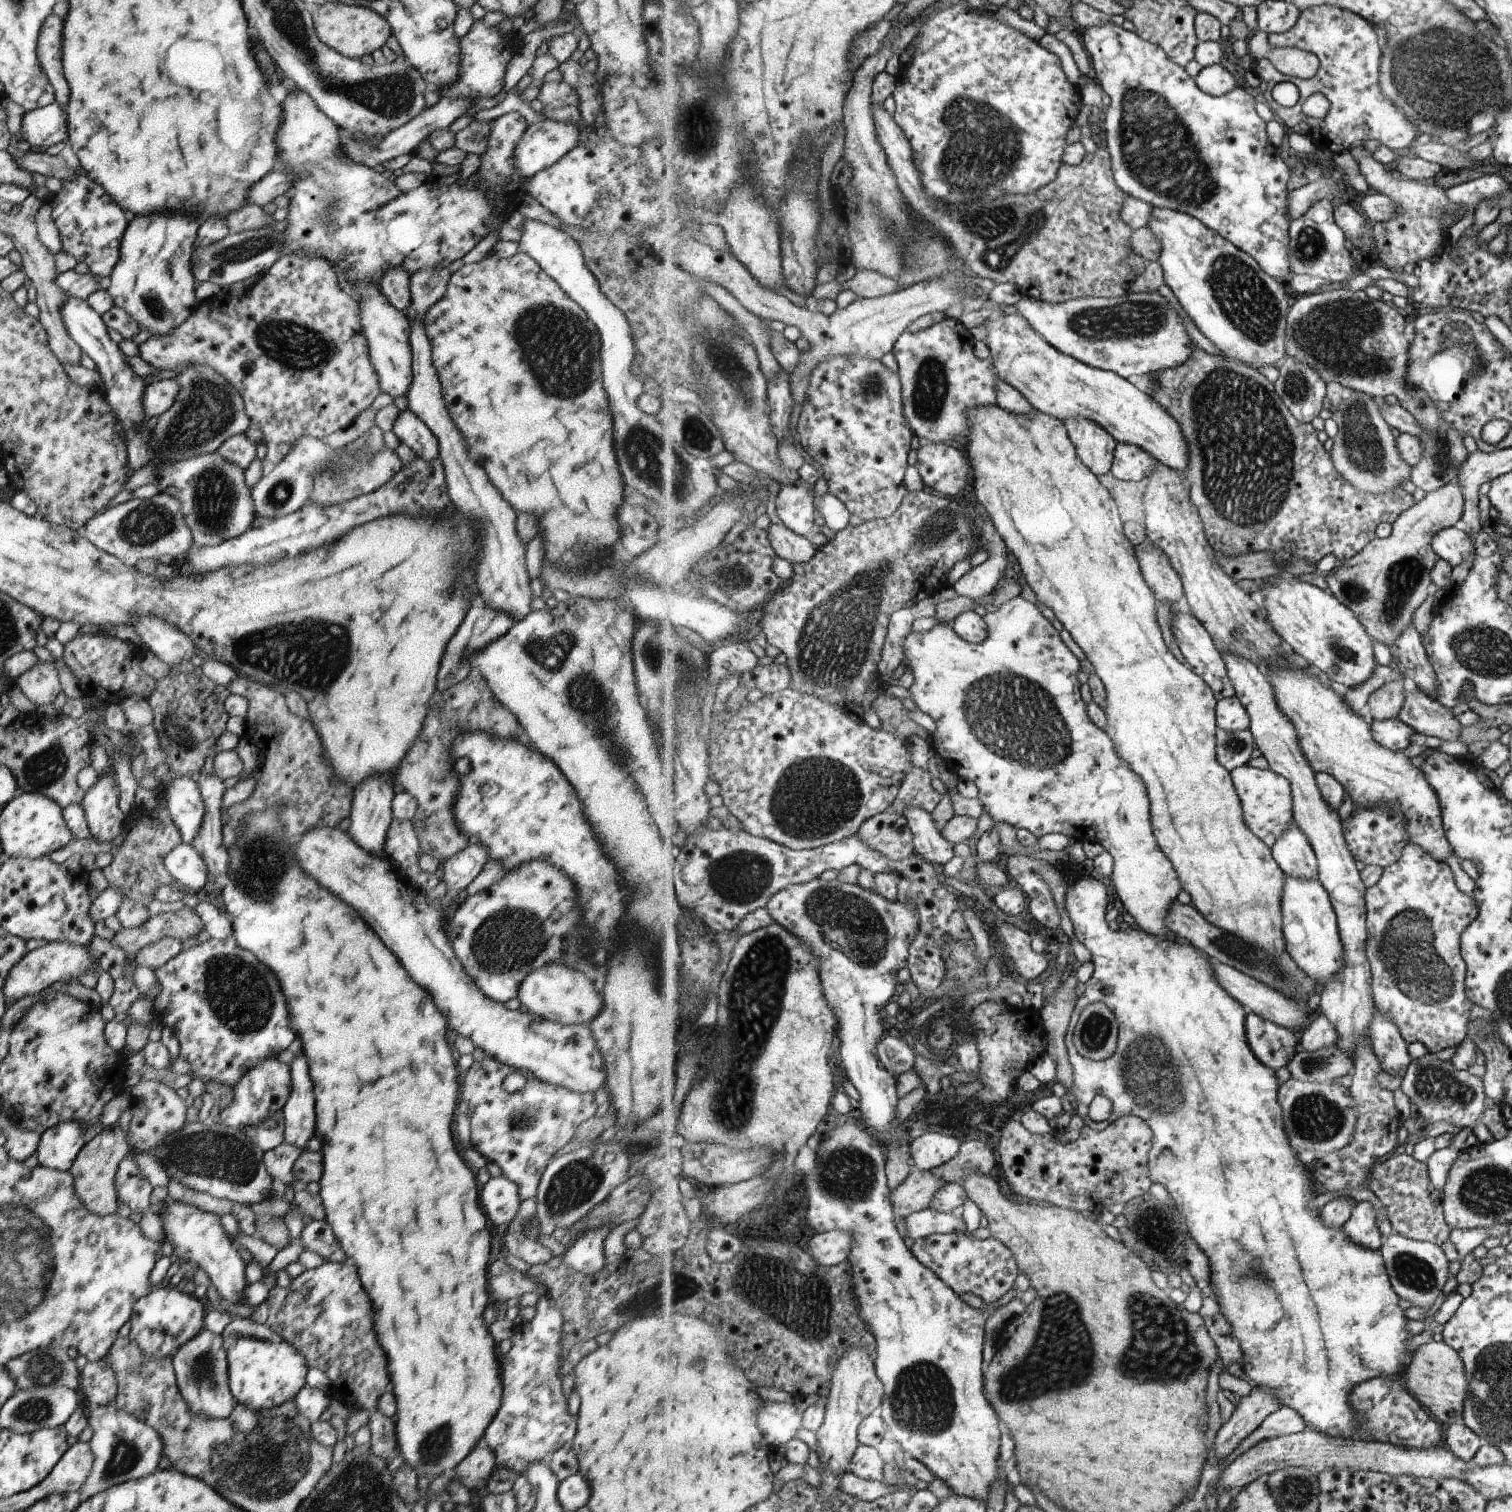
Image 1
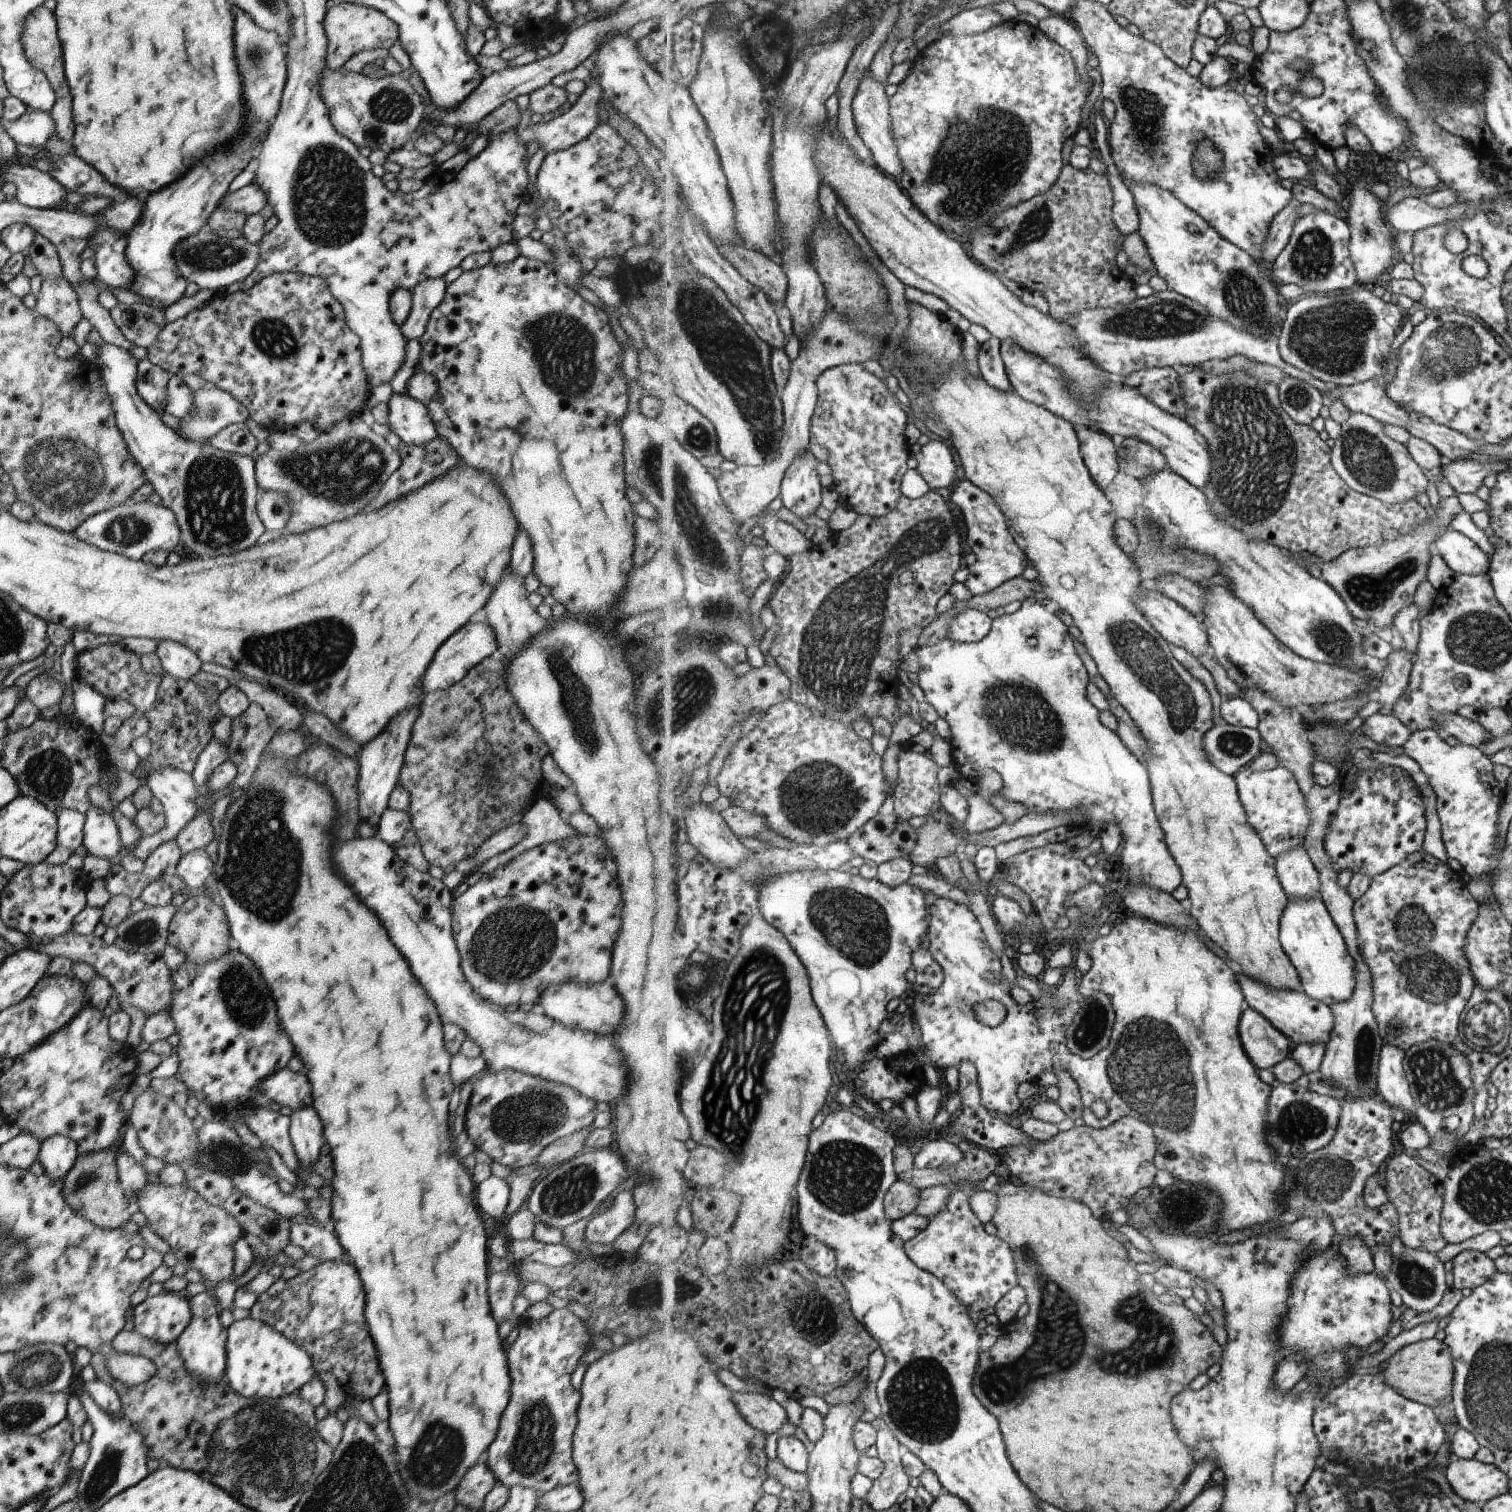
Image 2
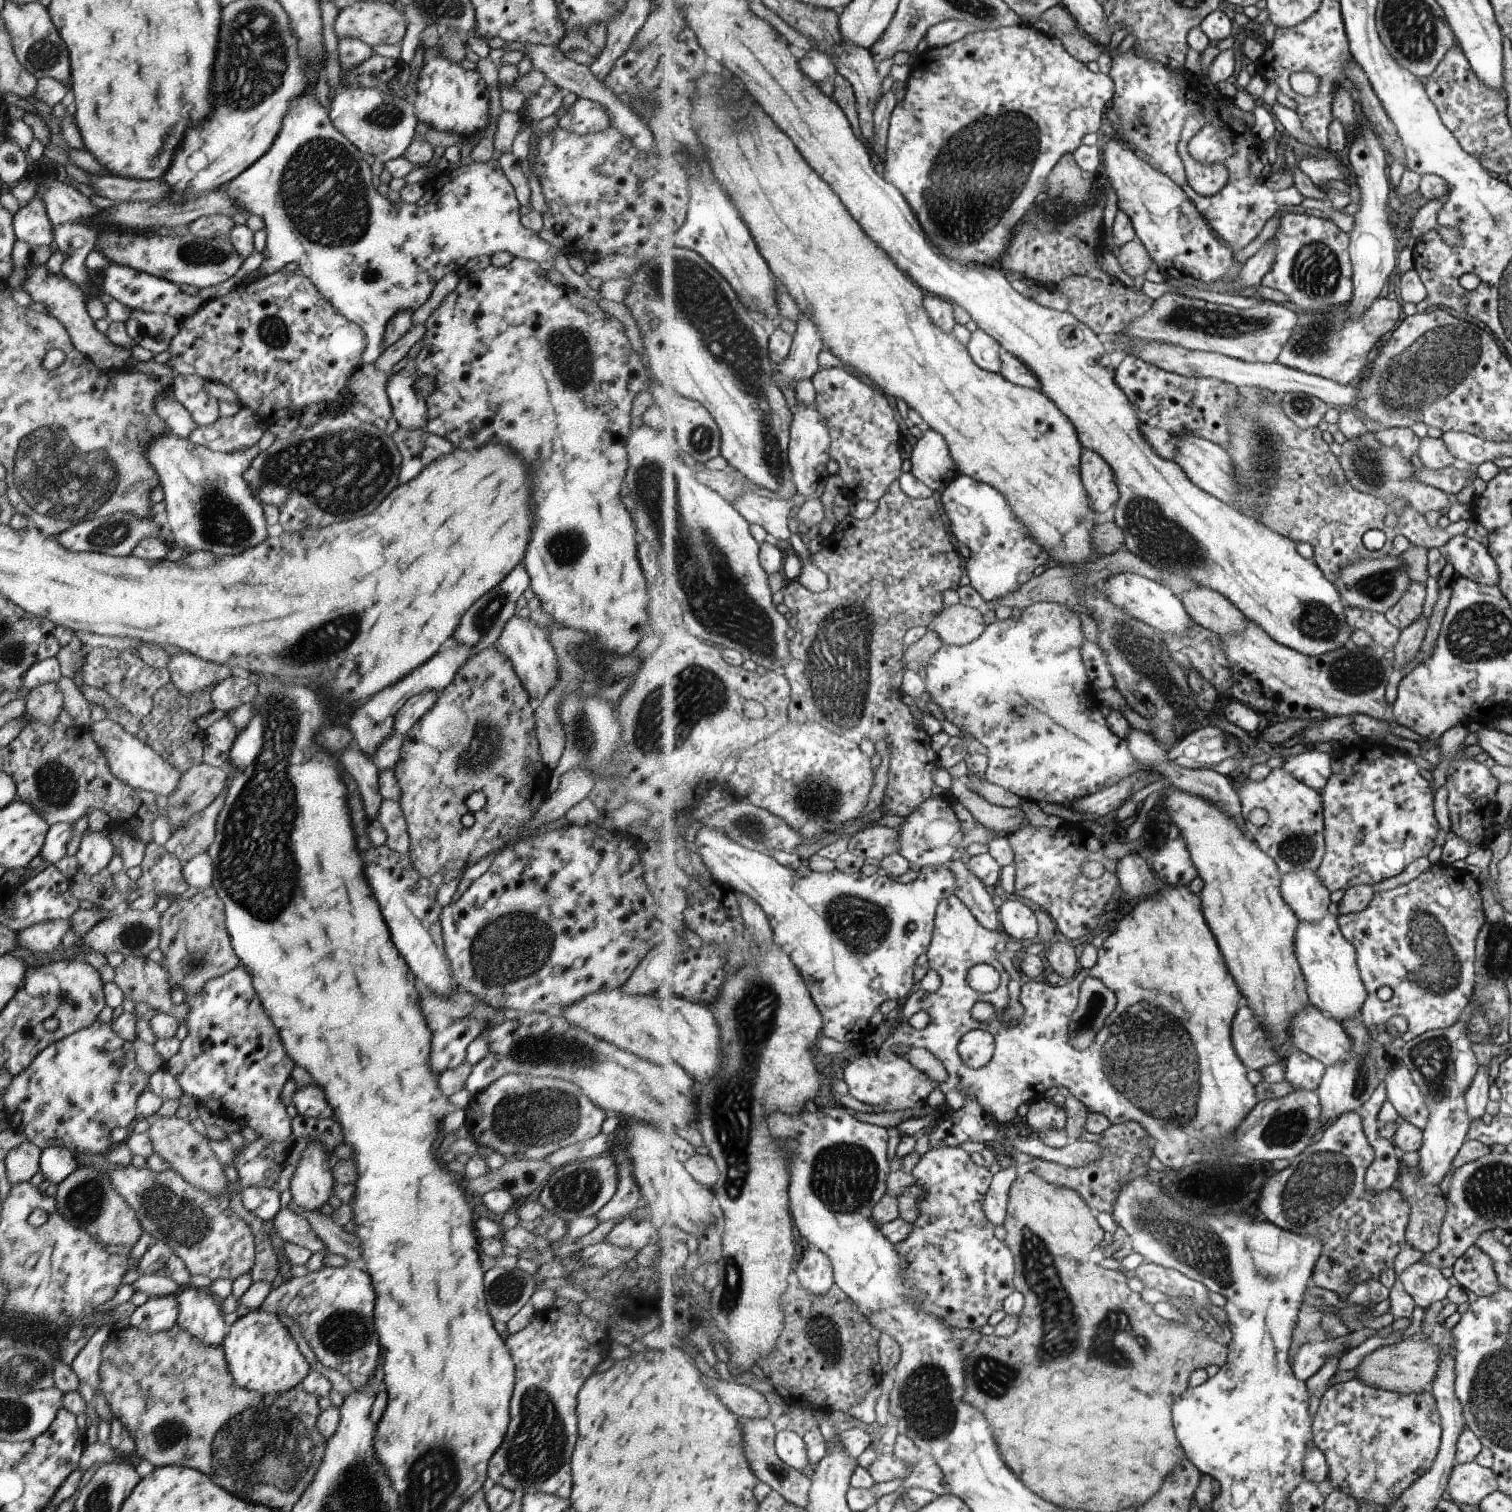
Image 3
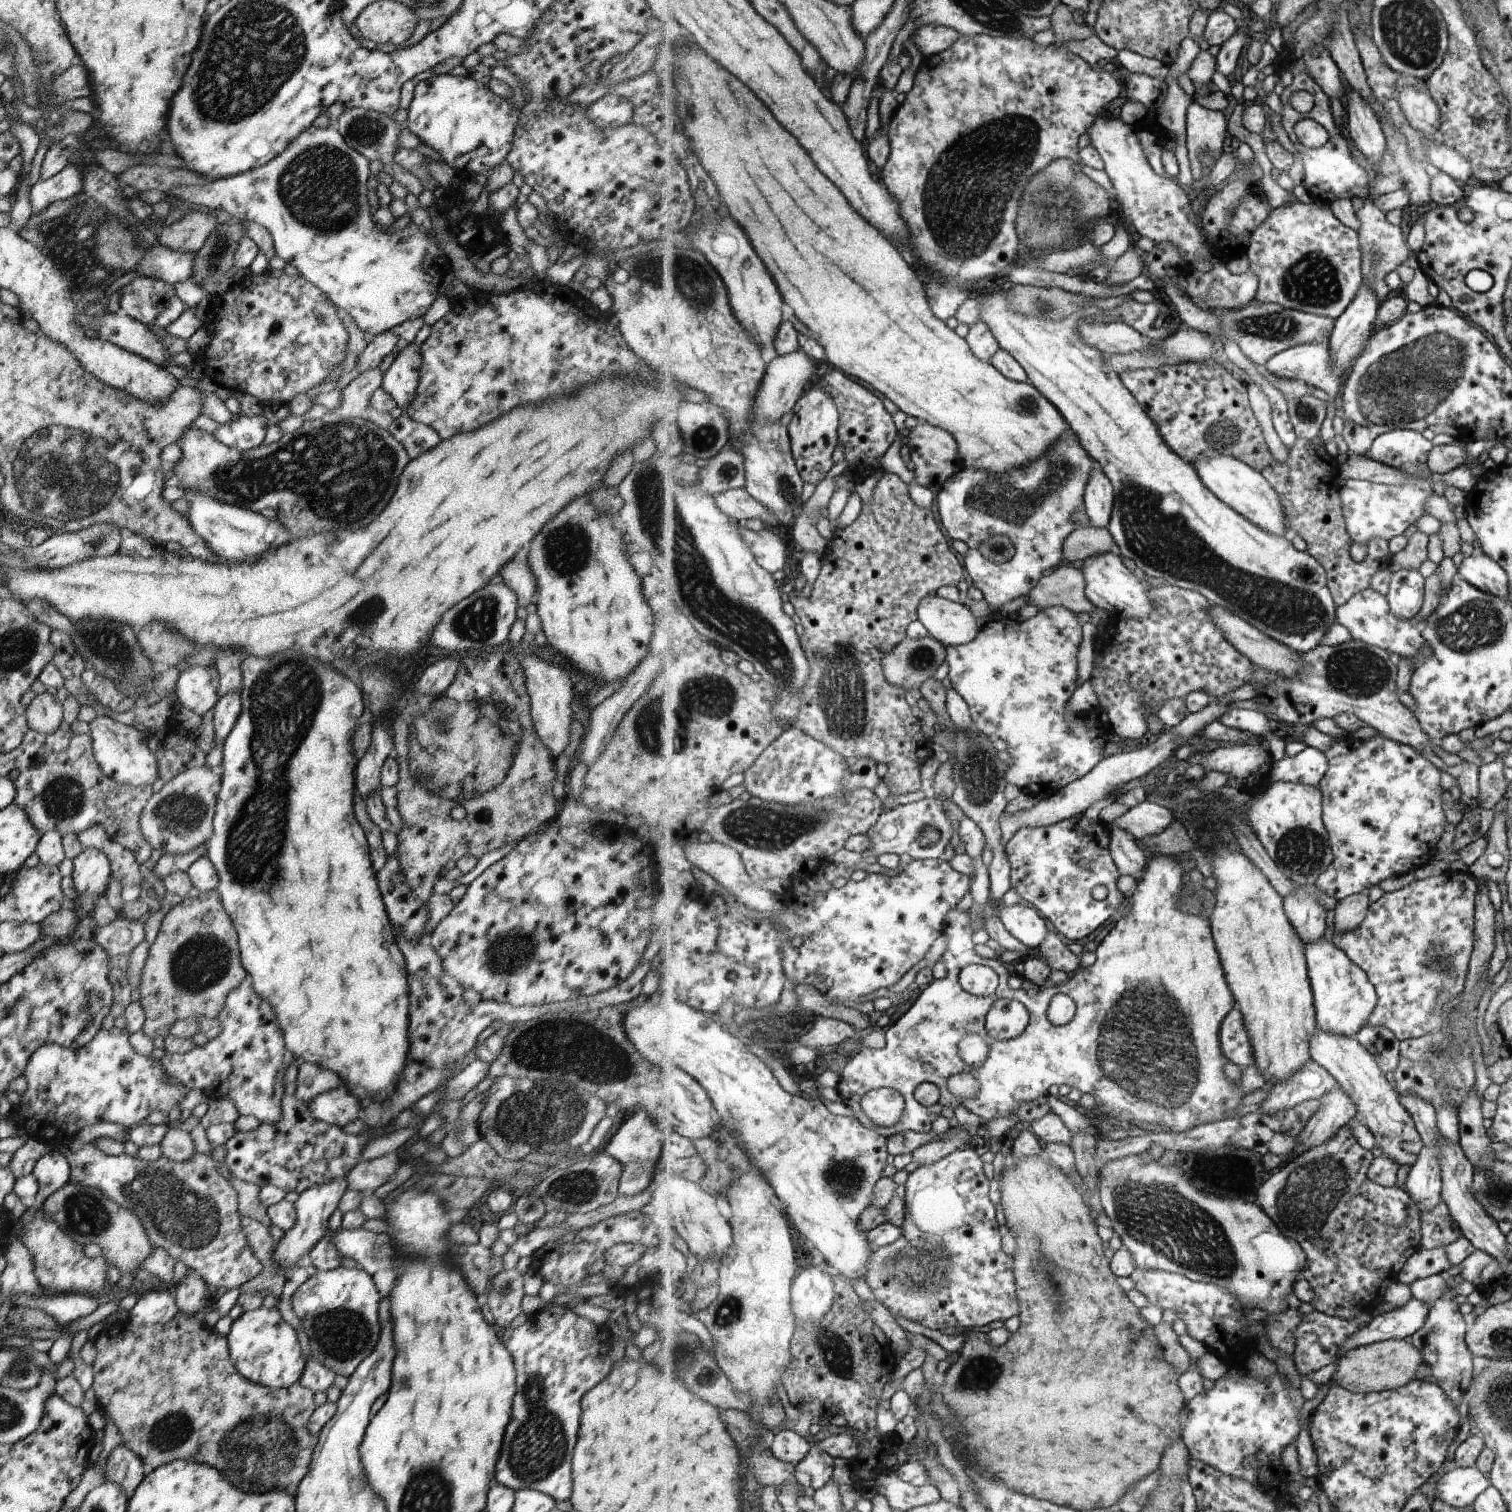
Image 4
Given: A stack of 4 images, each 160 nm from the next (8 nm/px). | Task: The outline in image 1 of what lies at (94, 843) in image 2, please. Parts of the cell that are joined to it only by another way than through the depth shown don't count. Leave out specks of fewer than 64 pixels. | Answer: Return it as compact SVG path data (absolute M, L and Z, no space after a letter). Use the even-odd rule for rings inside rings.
M113 770L98 775L96 784L84 792L80 806L93 839L111 843L122 832L126 819L118 808L118 789Z

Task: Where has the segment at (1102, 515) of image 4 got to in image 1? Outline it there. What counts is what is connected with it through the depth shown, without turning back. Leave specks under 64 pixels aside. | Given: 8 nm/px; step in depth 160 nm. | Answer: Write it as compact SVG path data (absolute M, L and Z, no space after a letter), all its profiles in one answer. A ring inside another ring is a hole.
M1083 416L1063 420L1079 459L1096 475L1112 470L1118 442L1102 425Z

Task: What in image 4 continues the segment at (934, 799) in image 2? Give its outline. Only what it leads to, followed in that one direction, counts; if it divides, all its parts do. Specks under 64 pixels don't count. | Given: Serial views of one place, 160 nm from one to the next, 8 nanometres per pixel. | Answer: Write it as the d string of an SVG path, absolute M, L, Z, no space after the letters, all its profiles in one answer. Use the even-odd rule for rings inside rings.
M884 472L879 479L875 488L872 491L872 497L869 502L864 502L859 518L851 524L851 526L843 528L841 532L831 539L831 544L828 546L826 553L823 556L823 565L820 570L820 575L816 583L812 586L812 593L810 597L805 598L799 593L798 587L789 594L789 601L795 608L796 619L802 624L804 633L801 636L802 647L804 648L809 660L811 662L812 671L810 678L807 679L806 686L802 690L802 708L800 714L795 722L795 726L801 728L806 733L814 736L818 741L823 741L827 746L839 751L841 754L849 757L851 760L858 760L862 758L873 759L876 763L884 762L888 765L888 771L883 780L887 782L887 787L890 792L887 802L895 800L895 797L900 794L907 794L908 792L915 792L921 788L921 772L919 768L933 758L931 754L930 739L925 738L923 728L921 728L921 719L917 718L907 702L907 690L903 687L895 686L889 682L884 676L884 666L882 665L882 658L908 636L908 628L911 623L918 620L918 606L922 600L928 596L935 596L941 587L947 585L957 586L963 578L965 578L965 570L963 564L959 562L959 556L953 552L953 548L949 546L947 536L943 534L939 526L939 519L937 512L919 508L911 496L909 496L909 486L907 483L896 474Z

